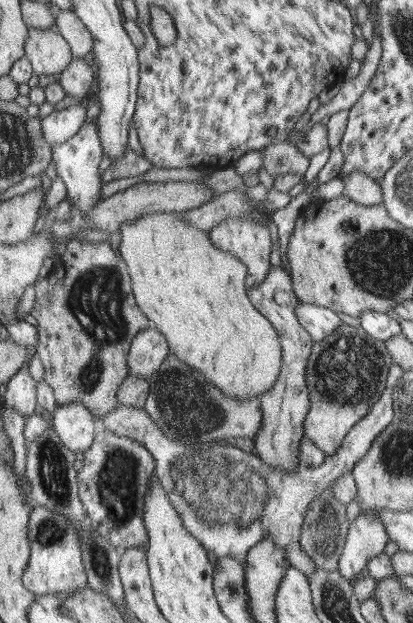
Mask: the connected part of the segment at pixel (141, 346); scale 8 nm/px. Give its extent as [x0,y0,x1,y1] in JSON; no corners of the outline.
[128,325,170,379]

